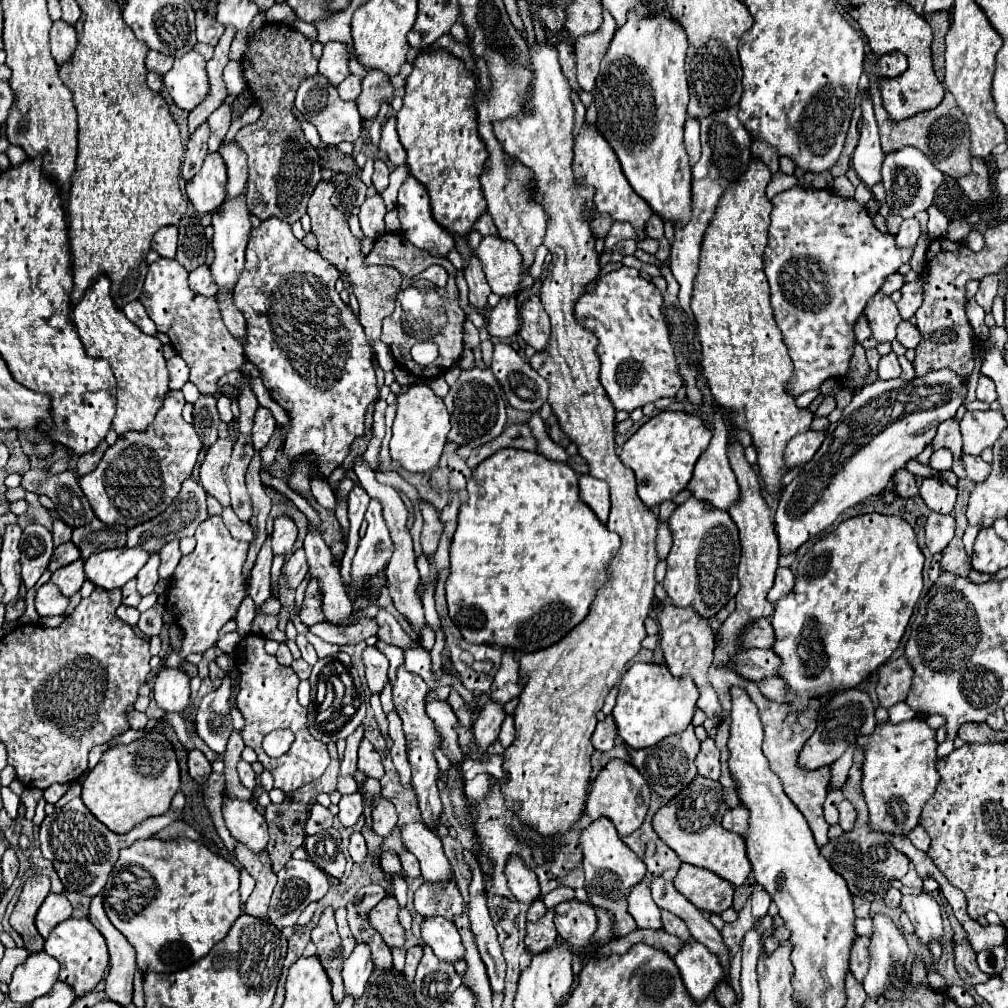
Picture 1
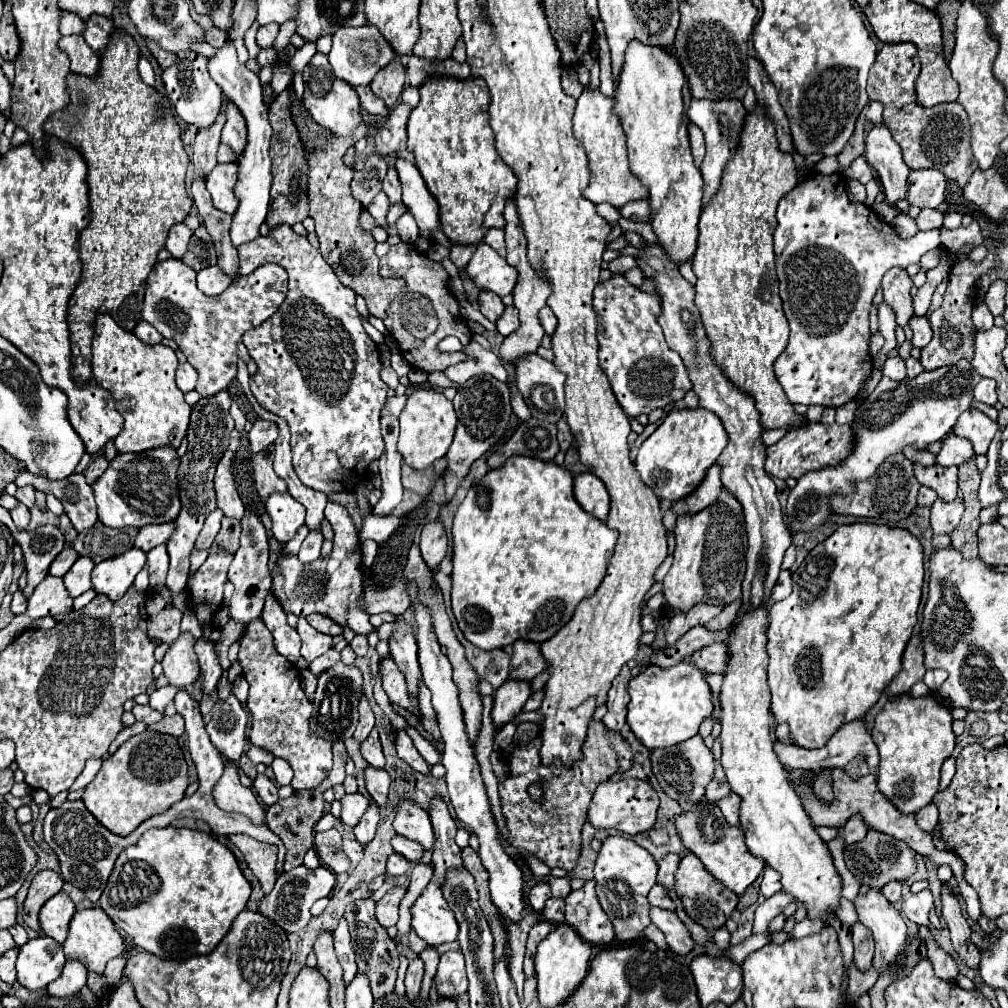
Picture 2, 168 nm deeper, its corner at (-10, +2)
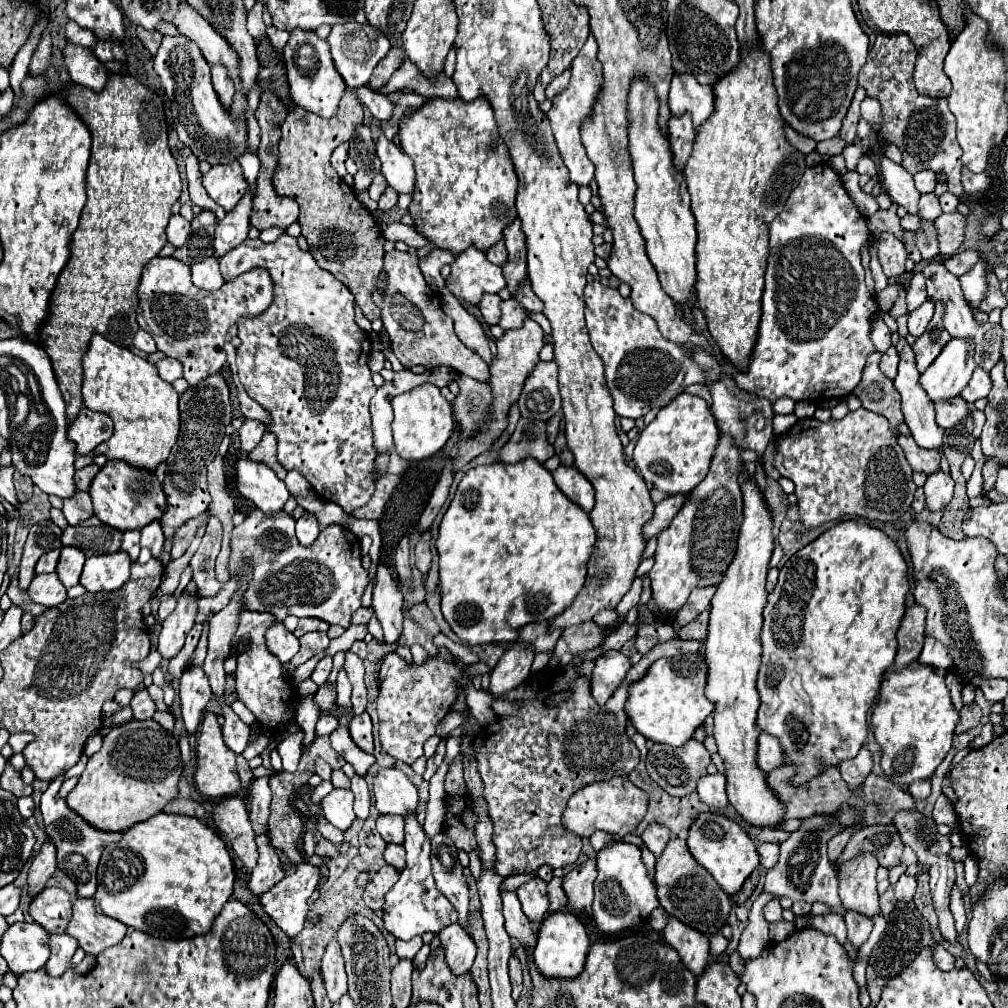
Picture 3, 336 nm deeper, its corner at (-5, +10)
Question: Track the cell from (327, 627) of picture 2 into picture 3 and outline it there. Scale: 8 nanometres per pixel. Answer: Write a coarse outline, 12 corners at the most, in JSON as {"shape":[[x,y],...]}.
{"shape":[[307,617],[299,619],[295,637],[309,631],[327,631],[325,621]]}

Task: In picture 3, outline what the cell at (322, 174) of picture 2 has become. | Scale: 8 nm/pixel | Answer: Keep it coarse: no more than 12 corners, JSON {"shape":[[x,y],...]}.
{"shape":[[355,93],[335,117],[289,109],[277,195],[299,203],[317,265],[369,321],[383,271],[379,223],[331,167],[363,123]]}

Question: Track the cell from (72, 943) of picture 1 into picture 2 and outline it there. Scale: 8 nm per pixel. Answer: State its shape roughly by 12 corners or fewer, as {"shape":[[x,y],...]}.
{"shape":[[100,909],[76,911],[64,953],[98,975],[124,951]]}

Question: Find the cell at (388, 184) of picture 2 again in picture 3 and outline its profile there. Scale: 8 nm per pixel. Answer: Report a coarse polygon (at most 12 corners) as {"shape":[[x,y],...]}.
{"shape":[[387,191],[377,201],[381,211],[389,211],[397,203],[397,191]]}

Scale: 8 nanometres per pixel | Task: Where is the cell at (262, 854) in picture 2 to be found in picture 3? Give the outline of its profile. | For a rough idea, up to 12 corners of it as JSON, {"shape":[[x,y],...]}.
{"shape":[[223,797],[213,821],[251,871],[257,843],[245,801]]}

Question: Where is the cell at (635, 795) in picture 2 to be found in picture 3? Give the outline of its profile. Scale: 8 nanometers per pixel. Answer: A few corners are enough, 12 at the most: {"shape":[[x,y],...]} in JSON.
{"shape":[[627,777],[573,795],[563,827],[577,837],[637,829],[647,793]]}

